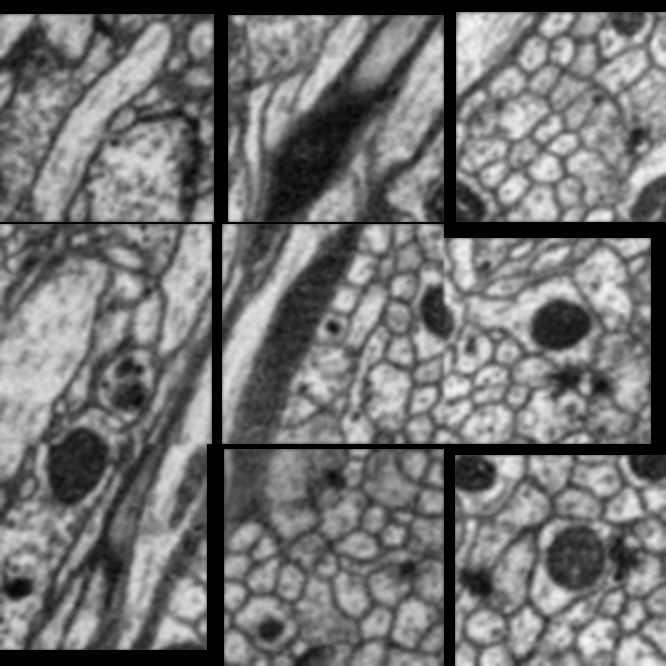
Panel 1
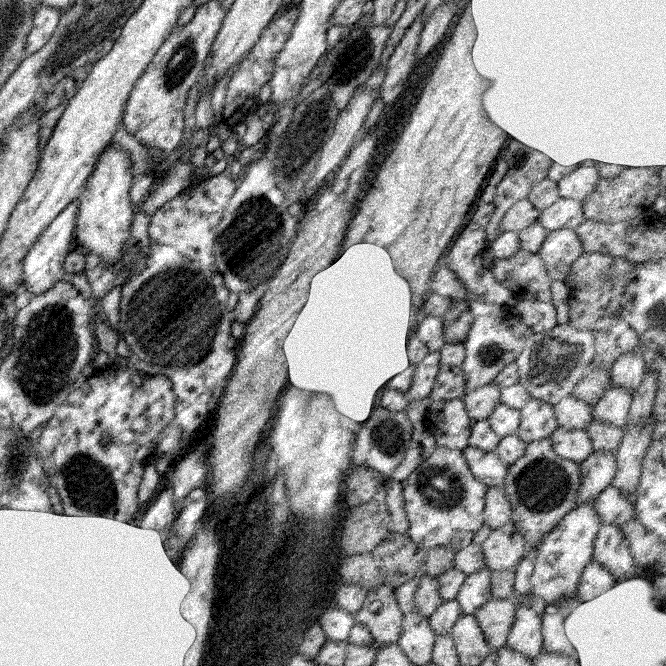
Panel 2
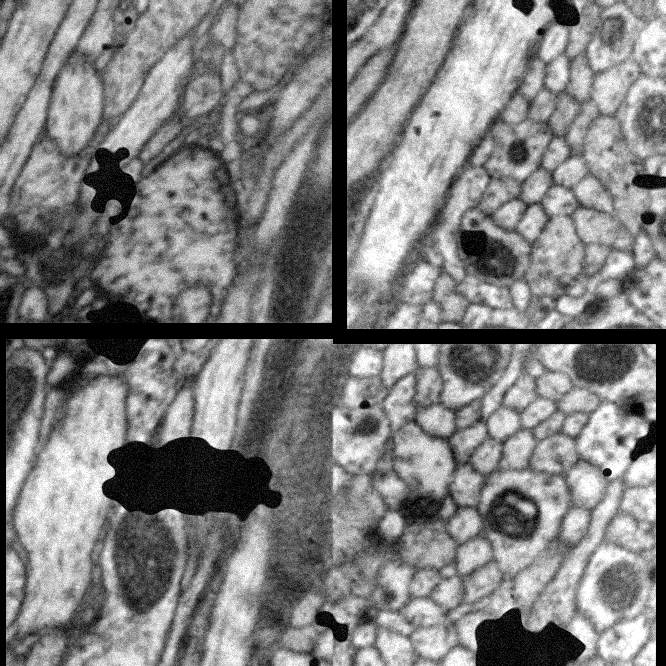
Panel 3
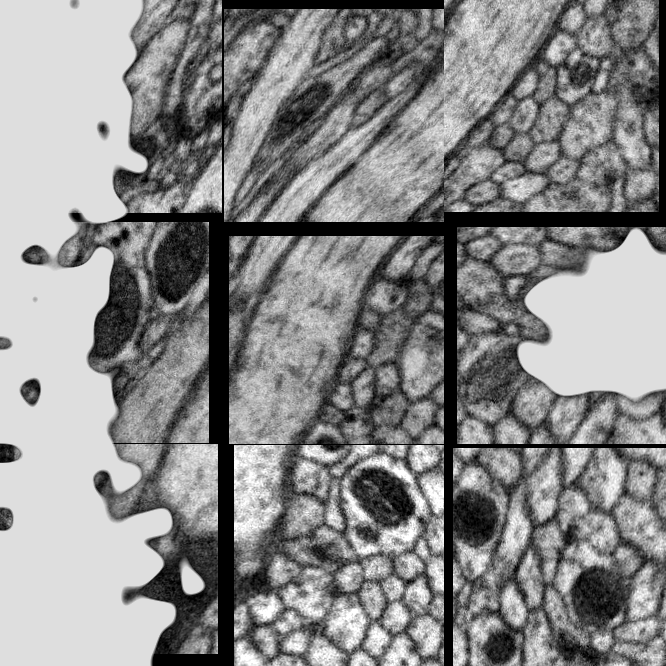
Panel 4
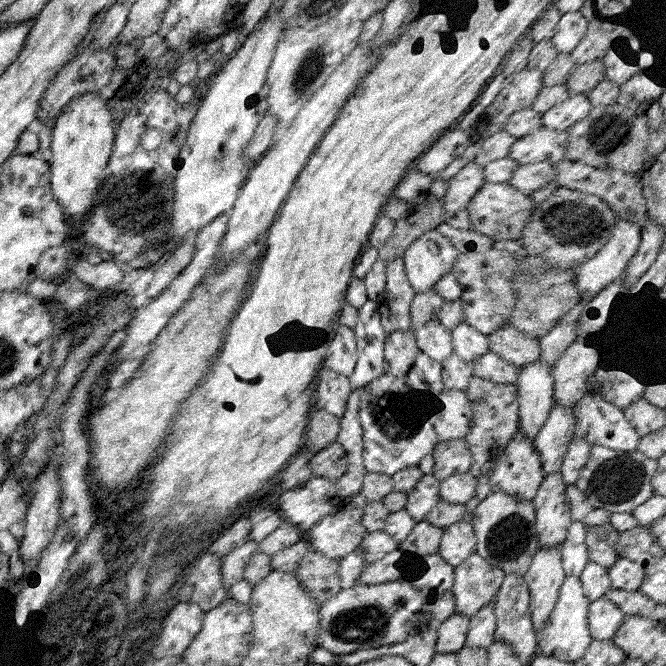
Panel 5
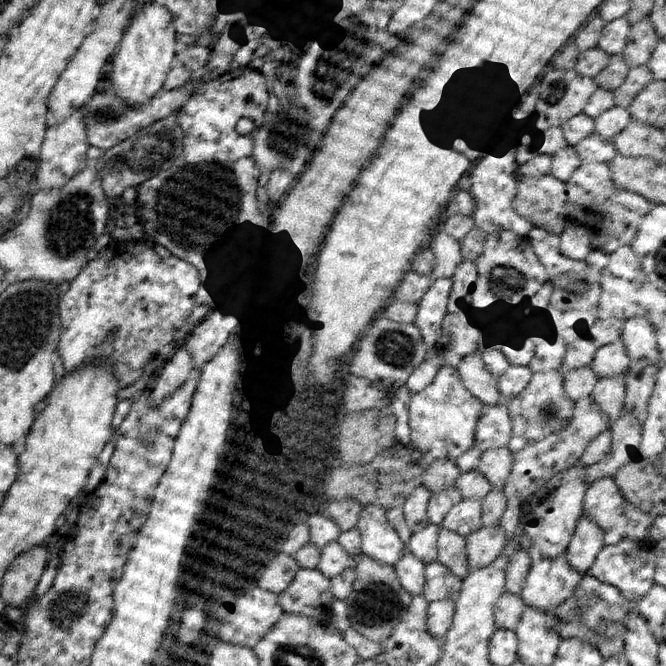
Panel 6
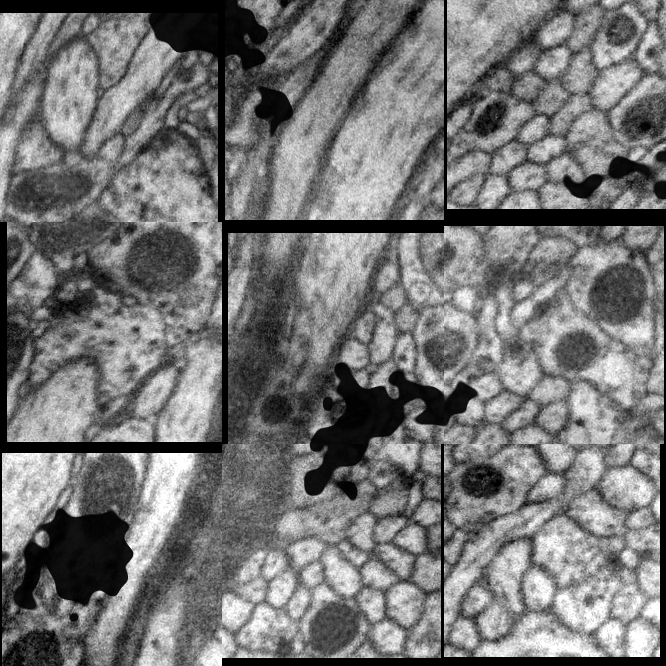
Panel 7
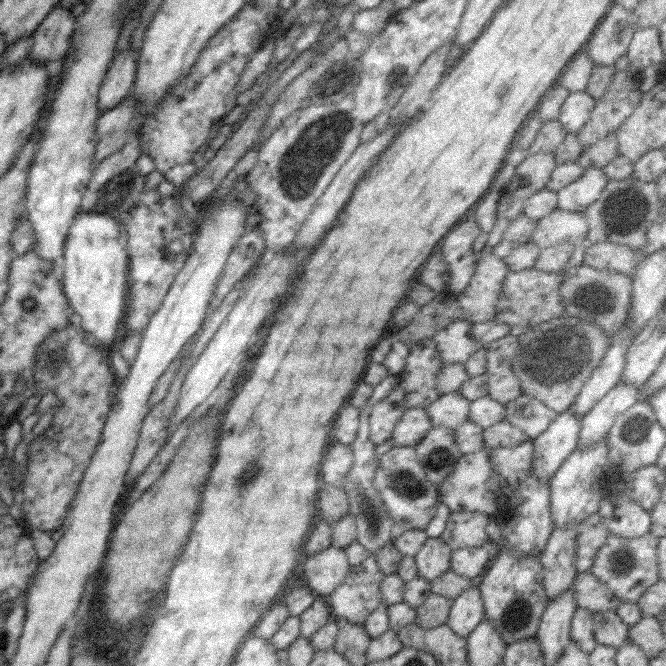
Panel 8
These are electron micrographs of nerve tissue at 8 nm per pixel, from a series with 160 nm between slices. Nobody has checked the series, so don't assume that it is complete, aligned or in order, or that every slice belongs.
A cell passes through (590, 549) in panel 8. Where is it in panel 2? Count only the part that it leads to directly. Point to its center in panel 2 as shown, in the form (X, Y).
(612, 506)

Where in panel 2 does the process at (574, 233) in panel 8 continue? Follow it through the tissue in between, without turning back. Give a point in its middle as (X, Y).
(566, 214)

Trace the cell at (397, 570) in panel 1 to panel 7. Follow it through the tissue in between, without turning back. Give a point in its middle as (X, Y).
(376, 575)

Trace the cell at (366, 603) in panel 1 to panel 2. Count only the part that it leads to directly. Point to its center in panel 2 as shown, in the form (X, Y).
(380, 614)

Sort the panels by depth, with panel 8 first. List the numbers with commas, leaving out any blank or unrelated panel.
8, 5, 4, 2, 6, 7, 3, 1

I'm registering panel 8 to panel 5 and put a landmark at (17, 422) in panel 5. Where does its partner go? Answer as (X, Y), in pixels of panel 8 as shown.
(53, 521)

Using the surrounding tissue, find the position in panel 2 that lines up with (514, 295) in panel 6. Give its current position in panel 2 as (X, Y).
(497, 370)

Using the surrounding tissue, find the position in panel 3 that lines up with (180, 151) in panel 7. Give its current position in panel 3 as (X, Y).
(199, 160)

